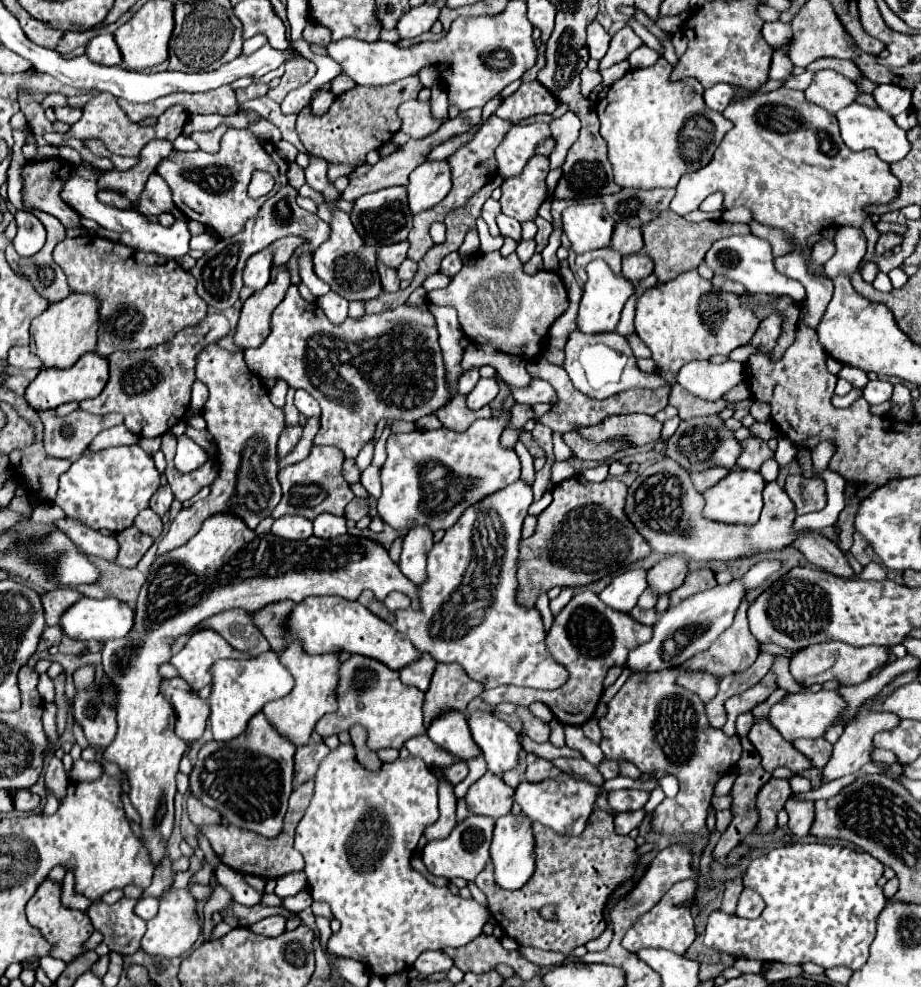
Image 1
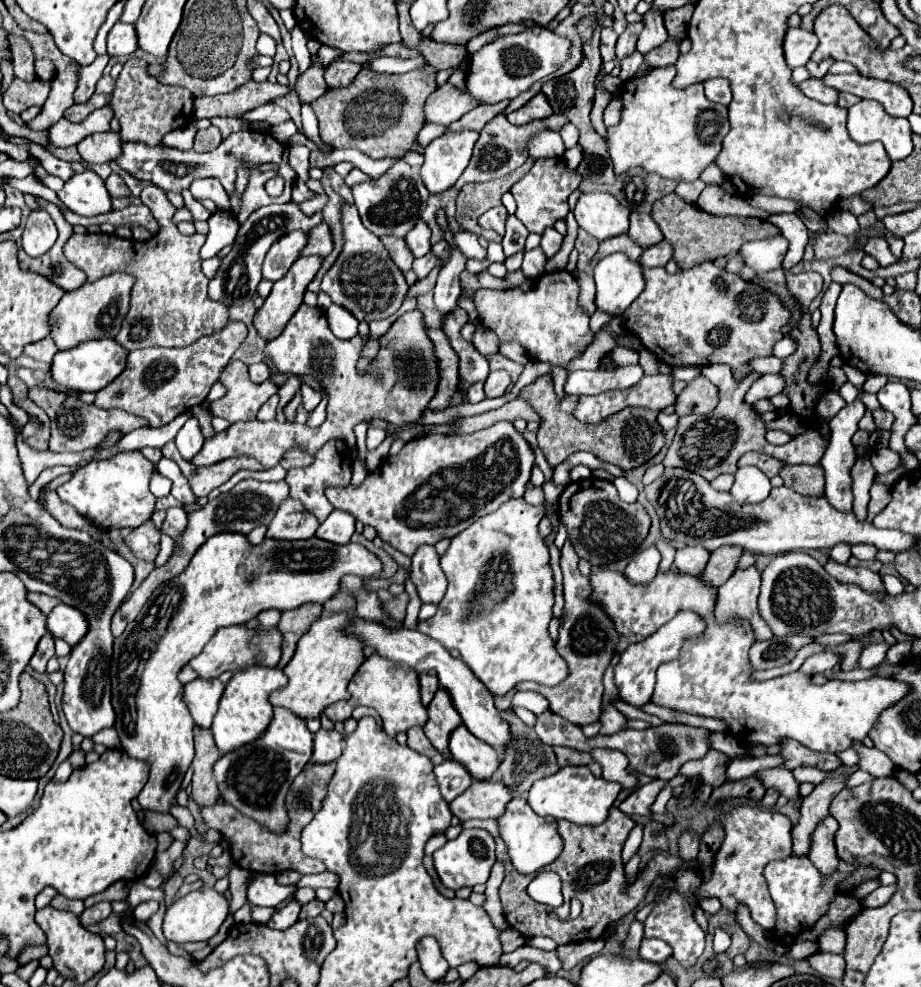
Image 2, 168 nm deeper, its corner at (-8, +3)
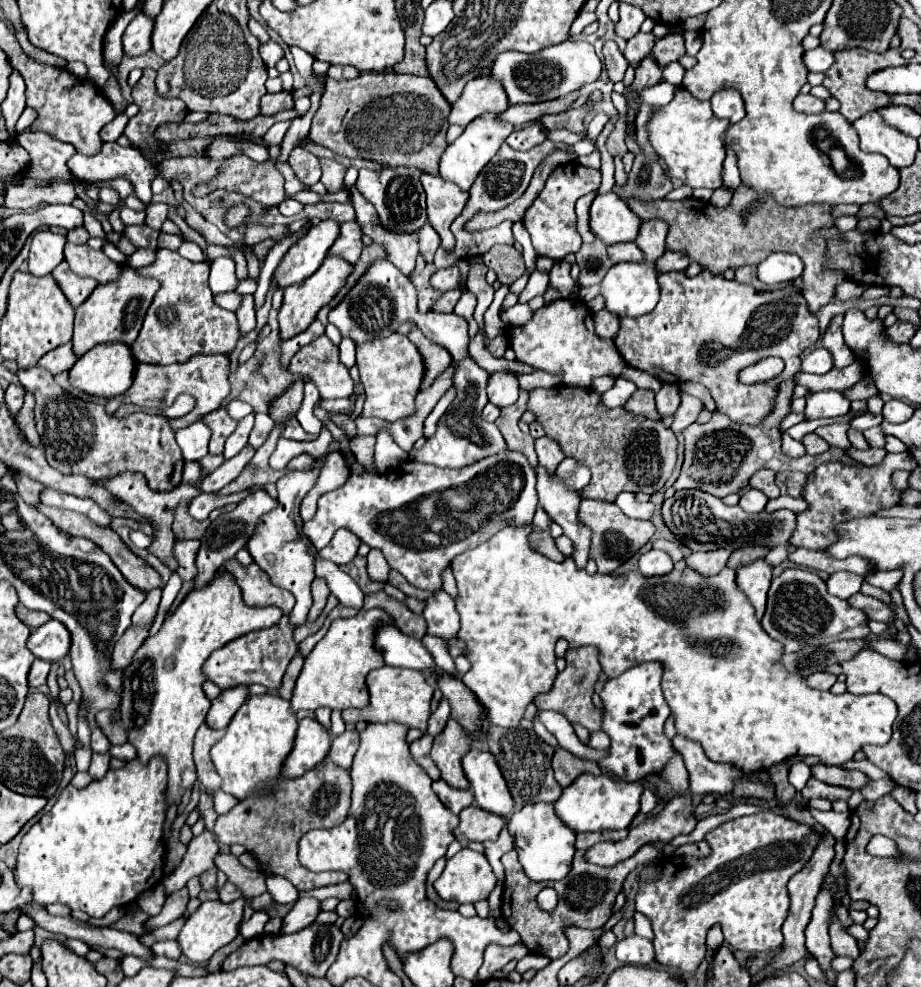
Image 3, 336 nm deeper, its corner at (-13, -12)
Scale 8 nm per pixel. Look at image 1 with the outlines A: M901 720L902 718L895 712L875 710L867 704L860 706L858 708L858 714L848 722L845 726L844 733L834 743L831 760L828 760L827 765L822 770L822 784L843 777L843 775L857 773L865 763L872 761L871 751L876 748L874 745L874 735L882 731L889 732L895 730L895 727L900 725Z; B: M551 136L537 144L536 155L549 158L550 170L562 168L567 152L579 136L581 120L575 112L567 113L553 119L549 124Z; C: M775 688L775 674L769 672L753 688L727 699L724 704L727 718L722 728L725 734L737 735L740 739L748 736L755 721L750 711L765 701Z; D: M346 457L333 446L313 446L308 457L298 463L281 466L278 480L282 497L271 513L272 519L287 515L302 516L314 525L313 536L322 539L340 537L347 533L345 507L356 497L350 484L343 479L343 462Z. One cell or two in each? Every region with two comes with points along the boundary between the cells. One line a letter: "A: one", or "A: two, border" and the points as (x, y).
A: one
B: two, border (552, 135), (556, 144), (548, 155), (549, 157)
C: two, border (749, 712), (741, 712), (734, 720), (736, 734)
D: two, border (343, 516), (331, 512), (322, 512), (312, 521)

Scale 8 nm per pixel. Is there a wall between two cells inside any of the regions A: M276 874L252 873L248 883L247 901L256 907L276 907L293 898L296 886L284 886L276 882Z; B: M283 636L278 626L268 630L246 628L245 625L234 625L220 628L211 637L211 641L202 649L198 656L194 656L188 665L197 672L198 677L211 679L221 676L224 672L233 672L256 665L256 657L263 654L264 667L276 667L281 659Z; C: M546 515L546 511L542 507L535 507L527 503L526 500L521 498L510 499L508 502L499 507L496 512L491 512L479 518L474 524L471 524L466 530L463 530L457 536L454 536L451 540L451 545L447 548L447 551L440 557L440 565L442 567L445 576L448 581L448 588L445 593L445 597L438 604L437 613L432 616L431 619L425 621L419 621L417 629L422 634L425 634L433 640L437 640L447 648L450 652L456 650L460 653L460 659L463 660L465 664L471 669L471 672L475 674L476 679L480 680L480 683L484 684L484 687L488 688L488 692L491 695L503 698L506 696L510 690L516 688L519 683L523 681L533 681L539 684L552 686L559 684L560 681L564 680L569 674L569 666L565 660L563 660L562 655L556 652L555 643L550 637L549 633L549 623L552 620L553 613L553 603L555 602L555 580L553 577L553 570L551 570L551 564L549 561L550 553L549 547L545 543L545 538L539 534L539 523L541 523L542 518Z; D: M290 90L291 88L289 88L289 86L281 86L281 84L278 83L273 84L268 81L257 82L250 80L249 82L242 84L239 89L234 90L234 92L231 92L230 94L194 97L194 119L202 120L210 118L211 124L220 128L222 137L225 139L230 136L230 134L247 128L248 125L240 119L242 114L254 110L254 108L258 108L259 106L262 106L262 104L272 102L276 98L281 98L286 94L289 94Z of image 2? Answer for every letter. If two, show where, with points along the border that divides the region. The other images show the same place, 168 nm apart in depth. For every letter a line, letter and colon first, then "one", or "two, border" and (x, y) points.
A: one
B: one
C: one
D: two, border (240, 117), (216, 115), (210, 118)

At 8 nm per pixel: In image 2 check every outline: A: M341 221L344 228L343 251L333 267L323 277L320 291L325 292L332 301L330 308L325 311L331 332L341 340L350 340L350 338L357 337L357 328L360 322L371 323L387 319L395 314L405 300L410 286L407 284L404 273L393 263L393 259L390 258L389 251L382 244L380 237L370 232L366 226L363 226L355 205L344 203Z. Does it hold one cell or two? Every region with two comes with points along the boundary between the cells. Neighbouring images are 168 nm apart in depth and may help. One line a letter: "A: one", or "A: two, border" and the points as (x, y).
A: two, border (332, 304), (344, 307), (359, 322)

